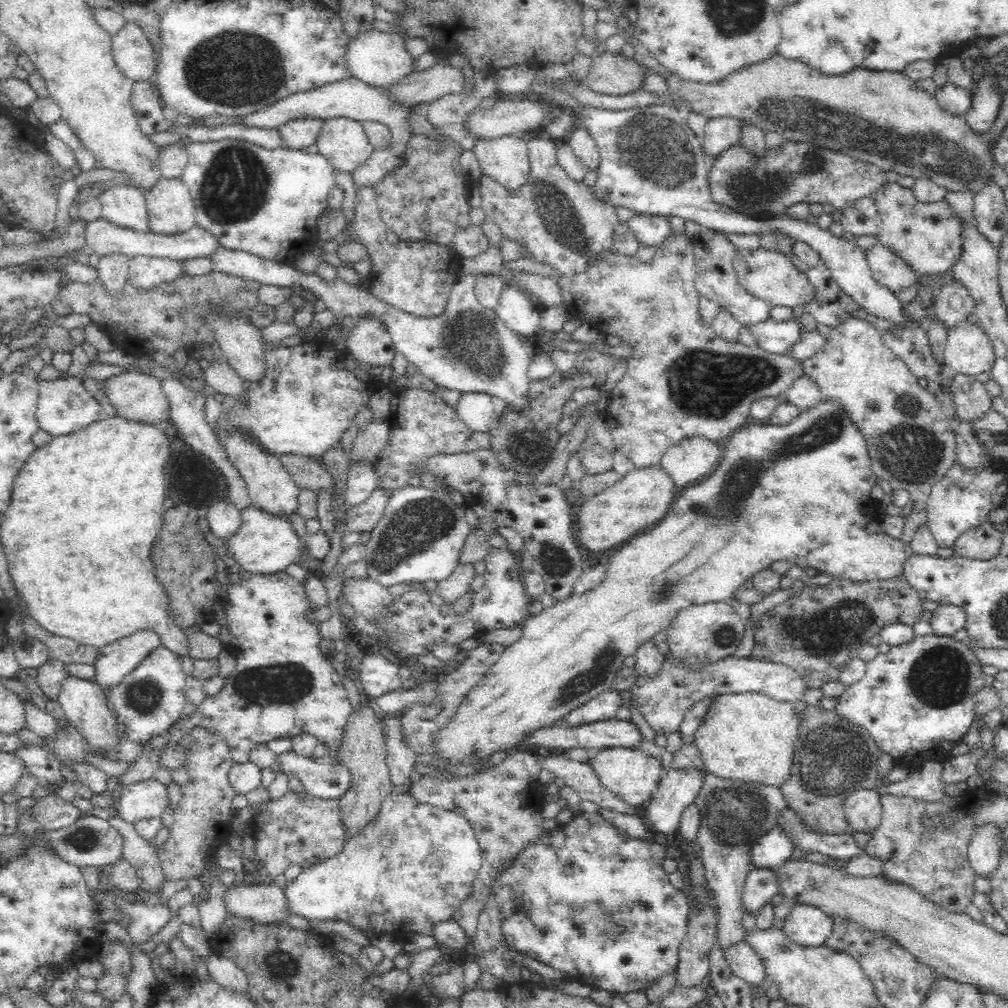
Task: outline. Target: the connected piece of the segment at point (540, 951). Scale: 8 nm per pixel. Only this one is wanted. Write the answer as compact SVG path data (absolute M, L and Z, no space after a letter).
M576 812L567 823L558 824L552 830L542 834L513 860L505 871L500 872L492 884L490 895L494 896L500 916L502 917L501 936L509 947L518 952L528 954L530 958L552 966L572 980L583 985L590 985L594 989L604 989L608 993L630 994L642 992L654 995L671 984L675 978L679 961L679 948L687 933L691 900L686 889L676 889L663 869L663 861L667 859L667 845L650 841L632 839L624 831L608 822L600 813Z

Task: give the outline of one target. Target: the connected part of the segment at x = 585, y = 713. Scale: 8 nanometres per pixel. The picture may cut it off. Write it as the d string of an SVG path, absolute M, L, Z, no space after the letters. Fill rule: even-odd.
M614 688L598 694L585 702L582 706L574 708L563 720L572 726L591 724L600 720L612 720L622 708L620 692Z

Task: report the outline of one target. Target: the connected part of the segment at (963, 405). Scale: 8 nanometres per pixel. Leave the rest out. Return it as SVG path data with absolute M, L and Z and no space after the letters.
M956 373L951 387L954 410L959 419L969 422L984 416L991 409L992 397L988 395L985 384L976 377Z

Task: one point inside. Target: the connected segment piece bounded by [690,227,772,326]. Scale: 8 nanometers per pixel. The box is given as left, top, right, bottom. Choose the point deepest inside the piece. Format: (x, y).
(716, 279)

